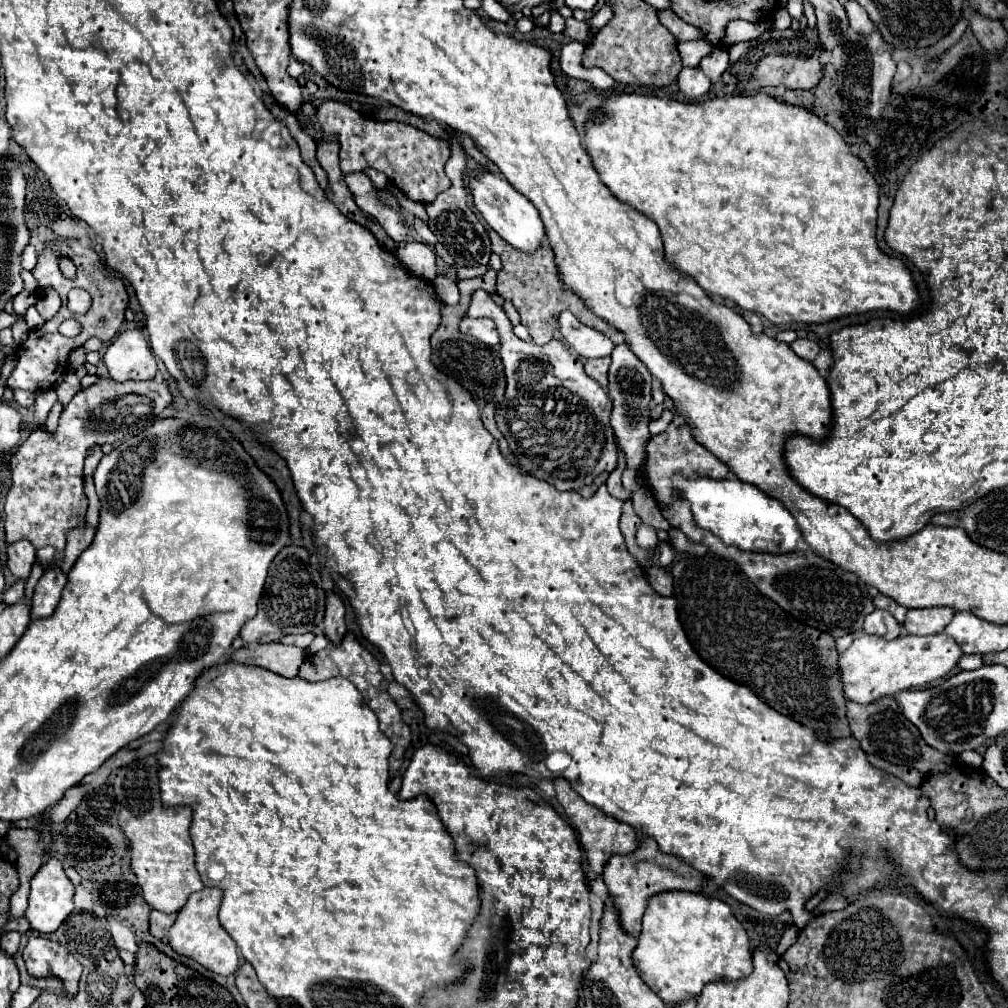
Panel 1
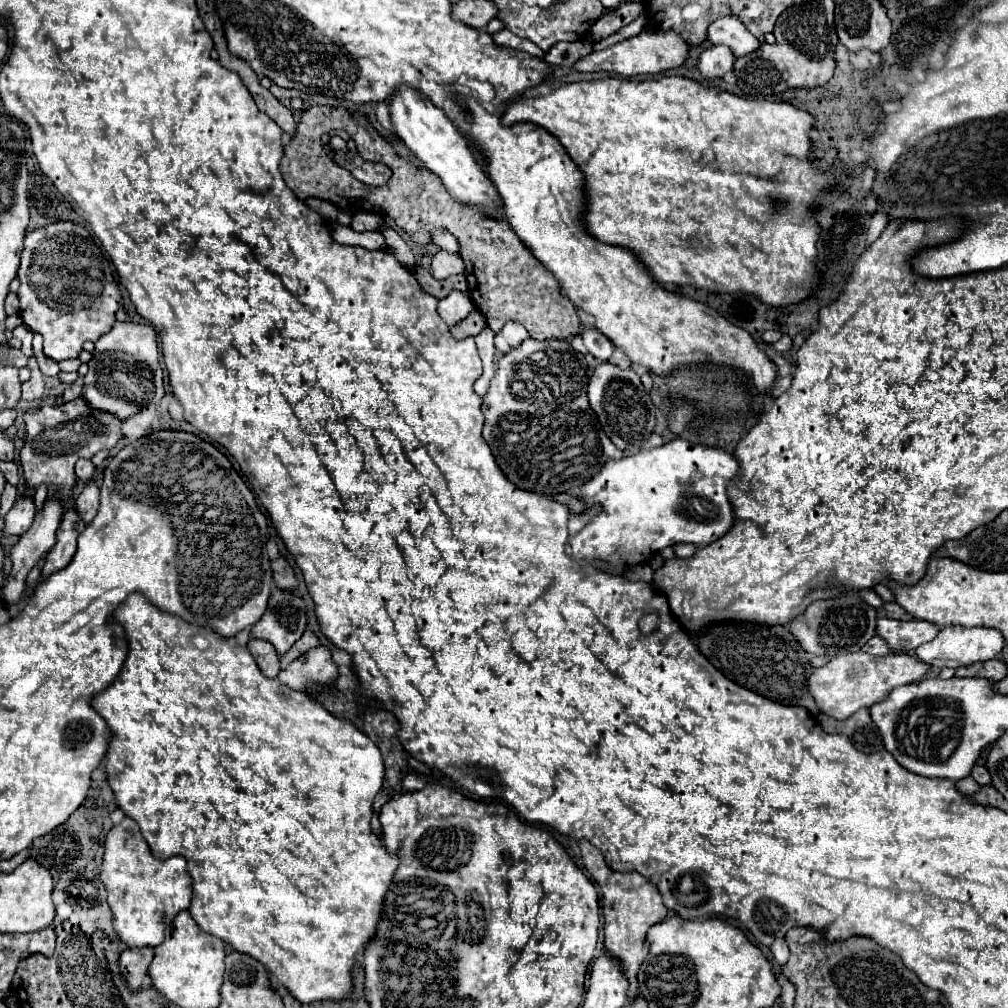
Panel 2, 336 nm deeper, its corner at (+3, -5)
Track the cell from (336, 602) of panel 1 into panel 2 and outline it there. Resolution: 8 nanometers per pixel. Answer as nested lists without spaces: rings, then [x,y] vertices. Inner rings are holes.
[[[322,645],[300,655],[278,675],[282,683],[296,691],[306,691],[308,683],[334,683],[336,677],[338,669],[332,661],[332,653]]]

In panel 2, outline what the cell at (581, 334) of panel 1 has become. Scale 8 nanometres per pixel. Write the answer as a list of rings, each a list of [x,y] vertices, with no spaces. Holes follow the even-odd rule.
[[[584,329],[582,335],[584,335],[584,345],[586,345],[586,349],[588,349],[596,359],[608,361],[608,359],[612,357],[614,347],[612,347],[610,339],[608,339],[604,333],[600,333],[598,329]]]

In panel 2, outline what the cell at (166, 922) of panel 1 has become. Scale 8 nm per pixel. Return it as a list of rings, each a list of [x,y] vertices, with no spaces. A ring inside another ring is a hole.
[[[144,947],[144,949],[126,949],[120,955],[120,969],[124,979],[128,981],[130,989],[140,989],[142,981],[148,973],[150,961],[154,957],[154,949],[152,947]]]

